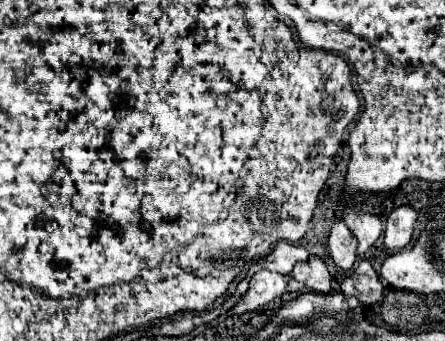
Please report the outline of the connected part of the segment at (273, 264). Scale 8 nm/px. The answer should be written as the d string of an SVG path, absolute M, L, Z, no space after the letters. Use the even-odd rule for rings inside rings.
M278 244L274 248L272 254L268 254L262 260L262 268L270 270L270 272L280 272L280 274L290 274L296 262L306 262L308 260L308 250L302 246L294 246L294 244Z

